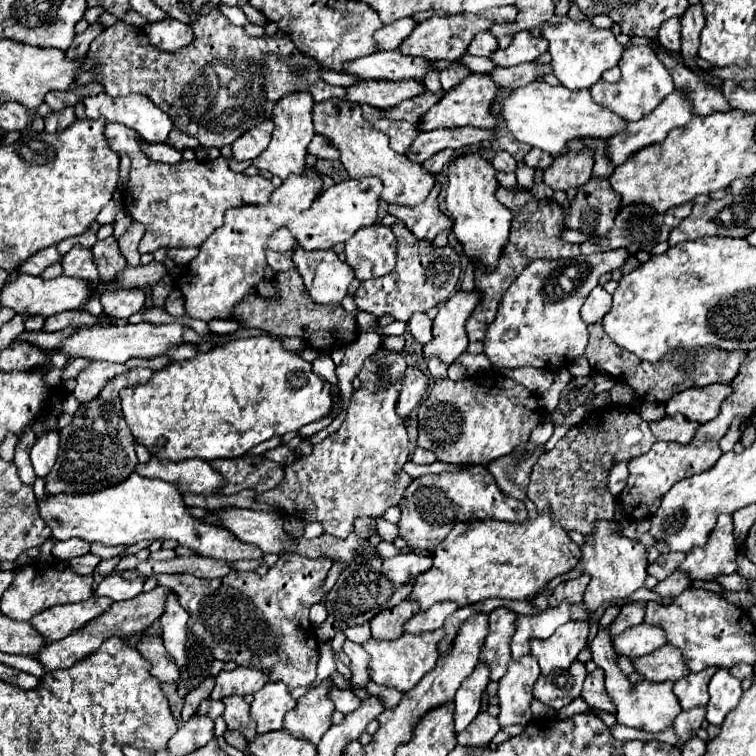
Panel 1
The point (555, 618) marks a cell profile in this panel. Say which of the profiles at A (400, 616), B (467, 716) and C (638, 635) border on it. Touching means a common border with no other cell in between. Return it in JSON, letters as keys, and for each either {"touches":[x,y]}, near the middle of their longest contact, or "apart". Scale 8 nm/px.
{"A":"apart","B":"apart","C":"apart"}

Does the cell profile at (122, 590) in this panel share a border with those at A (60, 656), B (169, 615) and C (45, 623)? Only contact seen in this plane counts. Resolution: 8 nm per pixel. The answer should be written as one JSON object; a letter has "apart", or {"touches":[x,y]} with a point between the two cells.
{"A":{"touches":[128,598]},"B":"apart","C":{"touches":[105,596]}}

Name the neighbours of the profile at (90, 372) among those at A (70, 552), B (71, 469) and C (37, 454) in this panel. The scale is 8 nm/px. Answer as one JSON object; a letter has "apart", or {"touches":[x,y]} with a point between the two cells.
{"A":"apart","B":{"touches":[104,388]},"C":"apart"}

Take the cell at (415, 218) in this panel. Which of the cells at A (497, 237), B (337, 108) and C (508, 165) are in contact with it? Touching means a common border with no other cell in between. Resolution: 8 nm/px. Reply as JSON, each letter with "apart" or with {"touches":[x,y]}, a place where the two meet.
{"A":{"touches":[450,219]},"B":{"touches":[417,203]},"C":"apart"}

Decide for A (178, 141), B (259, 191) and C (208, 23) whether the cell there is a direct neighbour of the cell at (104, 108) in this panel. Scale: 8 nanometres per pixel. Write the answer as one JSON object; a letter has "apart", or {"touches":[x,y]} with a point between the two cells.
{"A":{"touches":[169,133]},"B":{"touches":[129,128]},"C":{"touches":[145,96]}}

